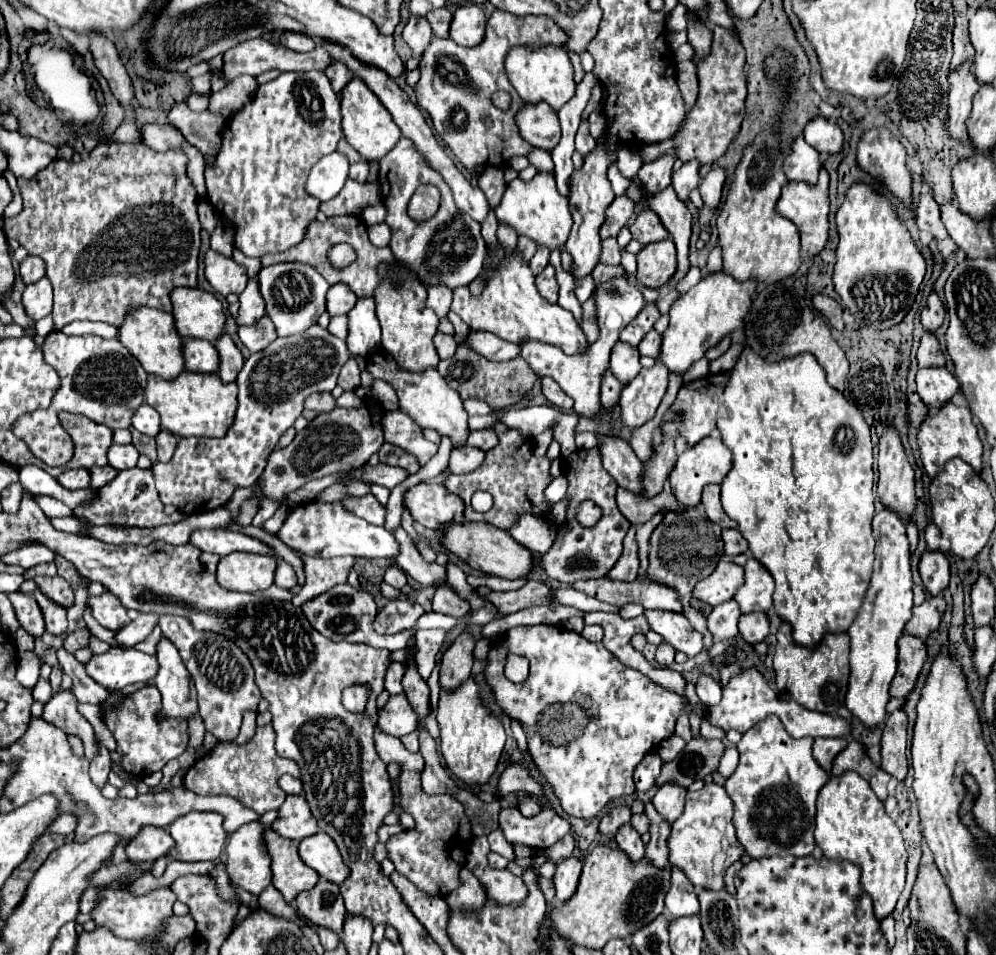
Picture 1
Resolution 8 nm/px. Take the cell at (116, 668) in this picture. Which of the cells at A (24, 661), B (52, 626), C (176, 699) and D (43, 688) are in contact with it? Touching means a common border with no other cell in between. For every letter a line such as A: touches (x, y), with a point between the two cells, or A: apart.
A: apart
B: apart
C: touches (158, 667)
D: apart

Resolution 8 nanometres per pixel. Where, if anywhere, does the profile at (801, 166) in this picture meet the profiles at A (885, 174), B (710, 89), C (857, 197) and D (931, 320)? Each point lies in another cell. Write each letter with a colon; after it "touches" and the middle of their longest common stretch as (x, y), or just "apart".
A: apart
B: apart
C: apart
D: apart

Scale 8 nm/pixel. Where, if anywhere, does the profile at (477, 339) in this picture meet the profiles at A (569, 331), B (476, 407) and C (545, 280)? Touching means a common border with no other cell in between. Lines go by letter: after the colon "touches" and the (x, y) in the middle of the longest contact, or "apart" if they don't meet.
A: touches (495, 335)
B: apart
C: apart

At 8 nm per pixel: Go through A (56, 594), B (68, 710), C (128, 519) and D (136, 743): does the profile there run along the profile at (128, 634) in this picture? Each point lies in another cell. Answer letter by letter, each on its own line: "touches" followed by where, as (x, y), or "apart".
A: apart
B: apart
C: apart
D: apart

